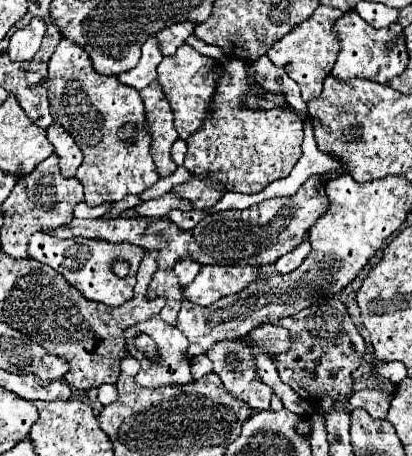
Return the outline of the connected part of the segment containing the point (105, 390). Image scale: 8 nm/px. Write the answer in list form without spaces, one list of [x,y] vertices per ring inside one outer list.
[[[104,383],[104,385],[98,387],[98,401],[100,401],[102,405],[114,401],[114,397],[116,397],[116,389],[114,389],[114,385],[106,385],[106,383]]]

